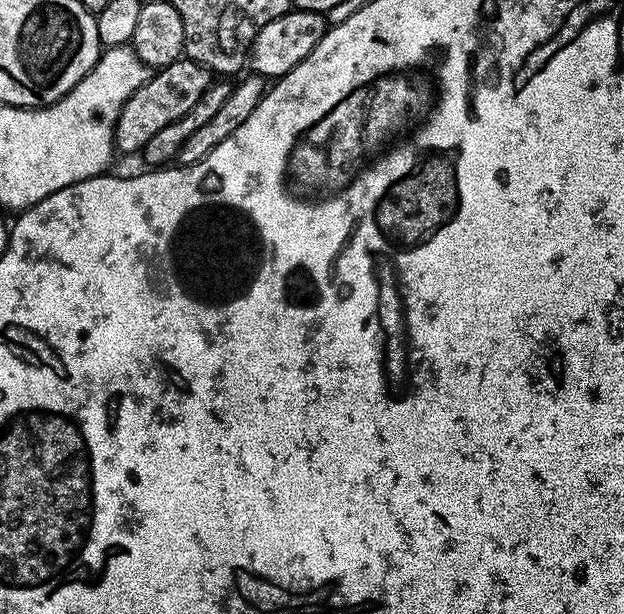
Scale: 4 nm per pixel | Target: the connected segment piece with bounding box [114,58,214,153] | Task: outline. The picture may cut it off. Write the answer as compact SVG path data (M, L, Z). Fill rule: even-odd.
M181 58L170 66L153 71L148 81L130 94L130 98L118 114L114 125L115 151L139 153L146 146L146 142L150 142L152 135L162 130L162 126L178 122L178 118L182 118L182 114L186 114L186 110L190 110L213 83L213 73L198 62L187 58Z

